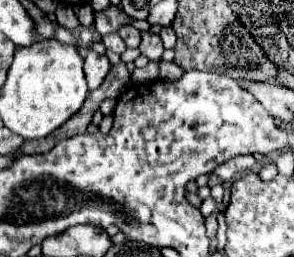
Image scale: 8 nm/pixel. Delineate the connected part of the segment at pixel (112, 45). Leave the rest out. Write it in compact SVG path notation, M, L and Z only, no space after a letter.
M113 33L113 35L105 35L105 37L103 37L103 45L105 45L109 51L117 53L117 55L121 55L121 53L127 49L127 45L123 43L123 39L121 39L117 33Z

